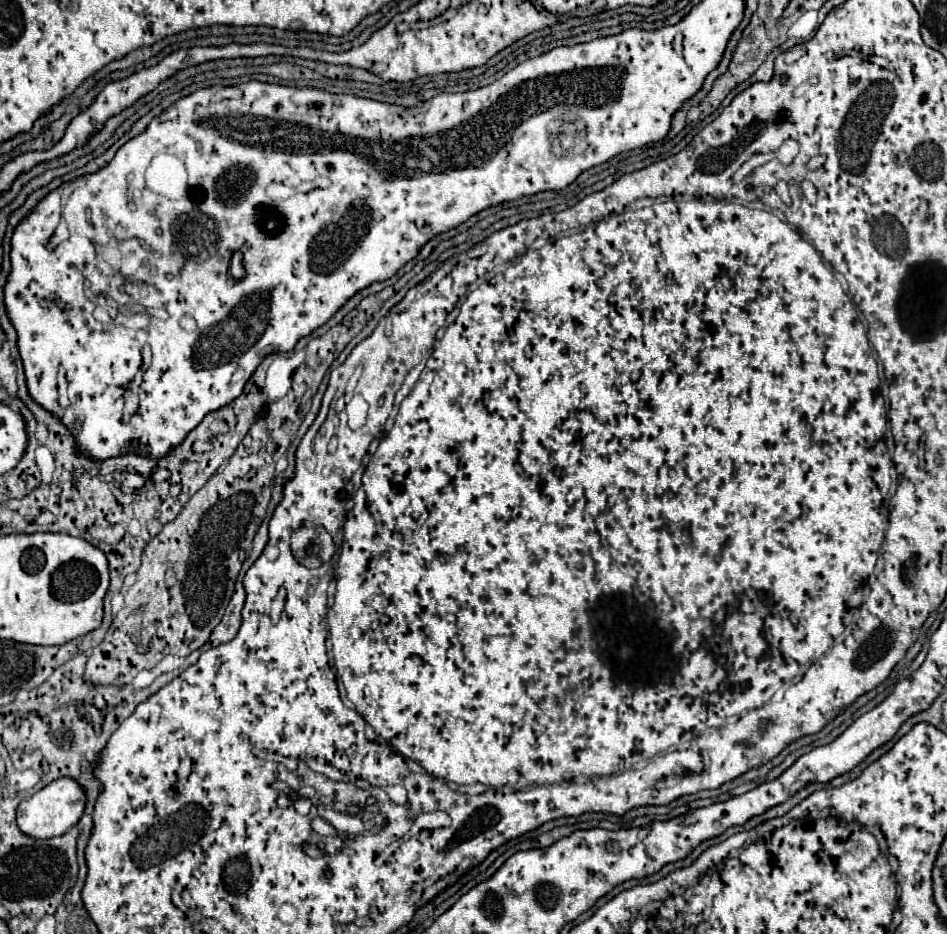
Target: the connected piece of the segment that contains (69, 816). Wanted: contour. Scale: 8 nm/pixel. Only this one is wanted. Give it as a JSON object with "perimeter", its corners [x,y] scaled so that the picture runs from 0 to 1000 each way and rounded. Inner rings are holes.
{"perimeter":[[[74,832],[59,834],[19,862],[19,866],[17,866],[19,888],[25,894],[38,896],[38,898],[51,898],[51,896],[68,894],[74,885],[78,885],[84,879],[87,868],[89,868],[89,860],[91,860],[89,847],[78,834],[74,834]]]}

